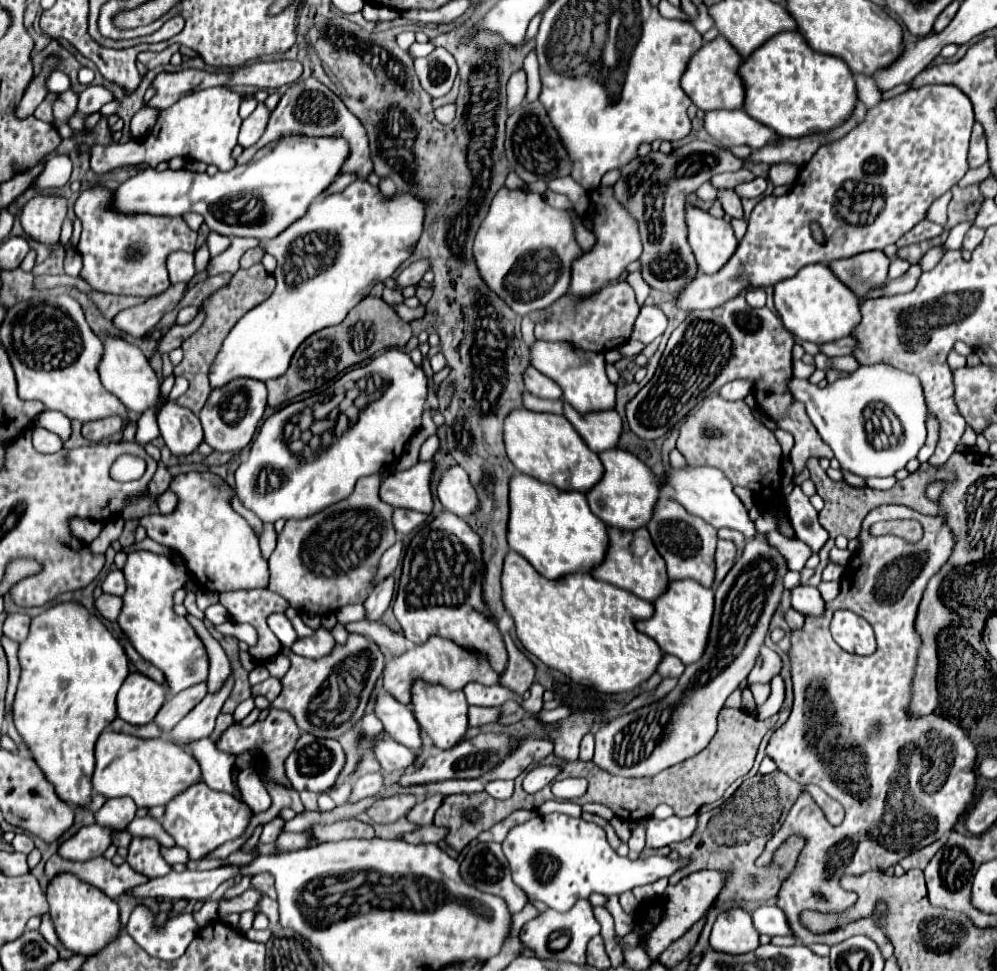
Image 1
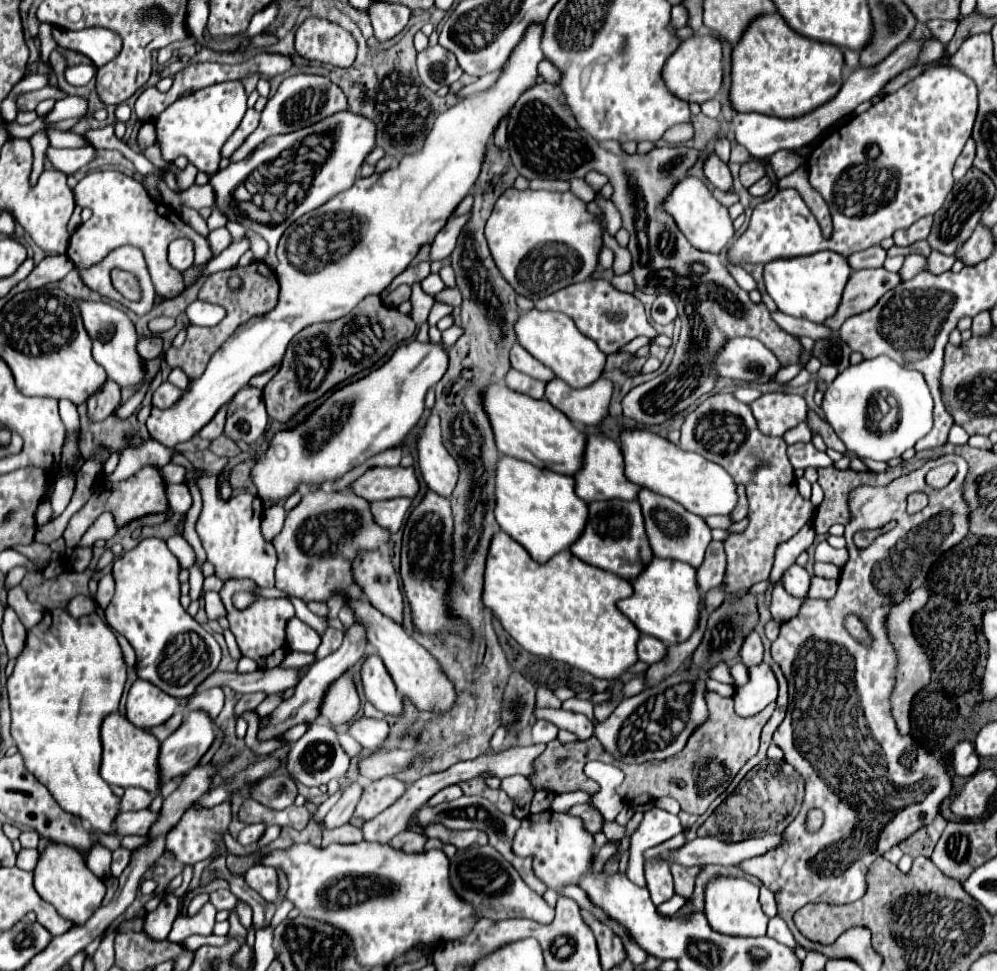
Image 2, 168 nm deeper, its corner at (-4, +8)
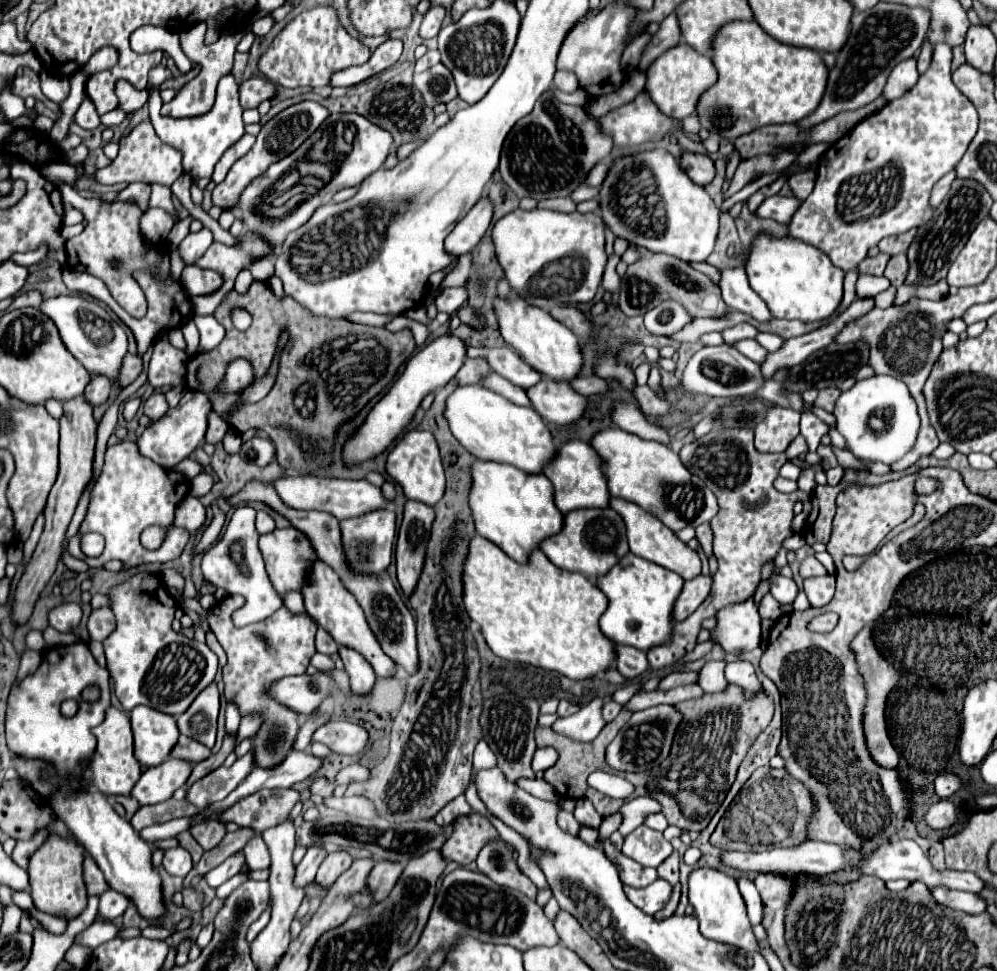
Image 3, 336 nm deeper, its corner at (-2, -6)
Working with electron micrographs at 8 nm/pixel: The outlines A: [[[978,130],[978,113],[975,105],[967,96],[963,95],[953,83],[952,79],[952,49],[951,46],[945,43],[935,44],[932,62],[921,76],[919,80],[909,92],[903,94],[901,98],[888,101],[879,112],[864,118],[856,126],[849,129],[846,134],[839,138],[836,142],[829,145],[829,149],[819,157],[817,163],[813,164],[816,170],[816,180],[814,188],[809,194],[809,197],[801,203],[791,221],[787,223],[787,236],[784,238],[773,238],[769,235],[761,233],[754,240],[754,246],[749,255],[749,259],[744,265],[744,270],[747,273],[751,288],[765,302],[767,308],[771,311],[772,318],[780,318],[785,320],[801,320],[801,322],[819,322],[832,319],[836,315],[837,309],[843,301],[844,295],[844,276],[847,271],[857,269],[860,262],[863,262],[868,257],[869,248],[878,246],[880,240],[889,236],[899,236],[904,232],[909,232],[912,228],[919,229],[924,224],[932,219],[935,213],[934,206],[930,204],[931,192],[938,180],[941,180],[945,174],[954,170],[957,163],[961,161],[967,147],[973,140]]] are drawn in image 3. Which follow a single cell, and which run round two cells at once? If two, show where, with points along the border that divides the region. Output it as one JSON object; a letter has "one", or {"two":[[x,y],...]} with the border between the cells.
{"A":{"two":[[786,237],[799,239],[813,245],[834,265],[837,265],[846,272]]}}

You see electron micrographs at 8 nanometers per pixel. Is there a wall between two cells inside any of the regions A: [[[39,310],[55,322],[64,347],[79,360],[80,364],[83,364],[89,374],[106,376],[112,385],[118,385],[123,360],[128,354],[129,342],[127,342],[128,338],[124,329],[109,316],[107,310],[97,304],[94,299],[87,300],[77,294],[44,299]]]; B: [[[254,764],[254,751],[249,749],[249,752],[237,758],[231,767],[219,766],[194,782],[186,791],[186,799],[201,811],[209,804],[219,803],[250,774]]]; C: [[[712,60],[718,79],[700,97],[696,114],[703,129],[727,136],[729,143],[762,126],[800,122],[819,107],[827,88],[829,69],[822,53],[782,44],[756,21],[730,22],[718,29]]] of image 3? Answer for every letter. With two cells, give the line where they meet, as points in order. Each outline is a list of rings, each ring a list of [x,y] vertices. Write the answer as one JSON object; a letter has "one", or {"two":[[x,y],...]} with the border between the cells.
{"A":"one","B":"one","C":"one"}

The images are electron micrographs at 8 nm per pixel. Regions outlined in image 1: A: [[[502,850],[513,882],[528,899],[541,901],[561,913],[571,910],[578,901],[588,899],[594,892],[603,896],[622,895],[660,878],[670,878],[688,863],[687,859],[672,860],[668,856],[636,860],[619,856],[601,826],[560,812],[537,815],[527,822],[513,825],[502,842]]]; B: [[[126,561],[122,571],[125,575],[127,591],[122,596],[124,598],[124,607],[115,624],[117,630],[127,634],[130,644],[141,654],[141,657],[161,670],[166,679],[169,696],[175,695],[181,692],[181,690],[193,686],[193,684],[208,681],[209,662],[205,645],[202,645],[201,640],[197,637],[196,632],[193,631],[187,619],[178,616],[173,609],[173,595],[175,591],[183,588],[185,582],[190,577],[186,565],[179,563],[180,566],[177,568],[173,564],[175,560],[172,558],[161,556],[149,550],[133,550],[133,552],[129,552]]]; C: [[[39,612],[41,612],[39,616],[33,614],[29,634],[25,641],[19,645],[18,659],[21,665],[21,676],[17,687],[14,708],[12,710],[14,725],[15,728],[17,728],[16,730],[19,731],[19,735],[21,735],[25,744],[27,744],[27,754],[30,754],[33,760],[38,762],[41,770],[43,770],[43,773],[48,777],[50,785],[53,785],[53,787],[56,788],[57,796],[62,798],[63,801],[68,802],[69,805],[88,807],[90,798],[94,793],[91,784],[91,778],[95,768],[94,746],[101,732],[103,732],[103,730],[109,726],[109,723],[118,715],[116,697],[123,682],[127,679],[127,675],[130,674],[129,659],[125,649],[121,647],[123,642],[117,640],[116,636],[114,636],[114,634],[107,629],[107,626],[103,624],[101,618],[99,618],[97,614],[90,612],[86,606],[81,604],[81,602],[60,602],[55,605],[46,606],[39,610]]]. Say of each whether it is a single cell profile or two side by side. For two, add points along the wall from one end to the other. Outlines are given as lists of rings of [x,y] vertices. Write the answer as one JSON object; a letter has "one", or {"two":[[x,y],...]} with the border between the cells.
{"A":"one","B":"one","C":"one"}

